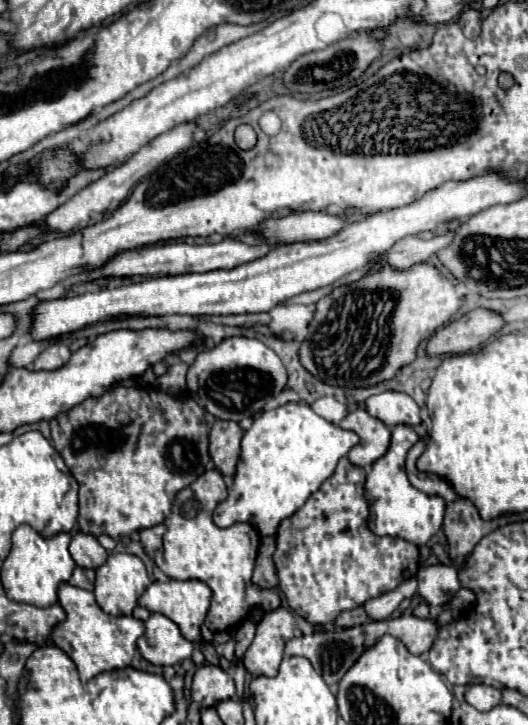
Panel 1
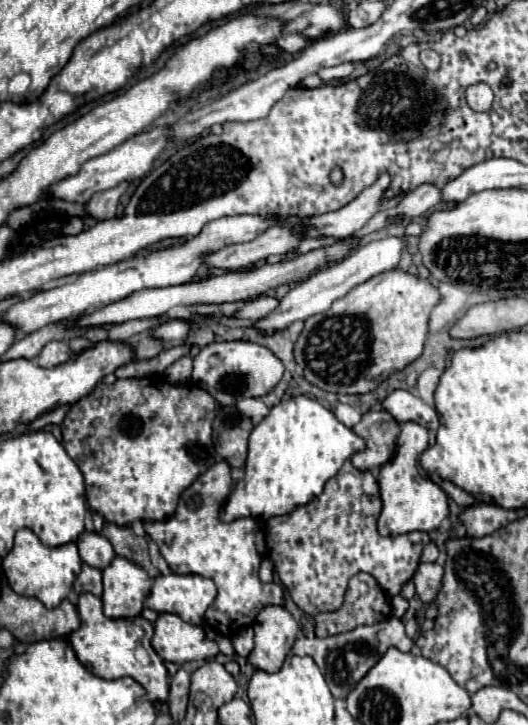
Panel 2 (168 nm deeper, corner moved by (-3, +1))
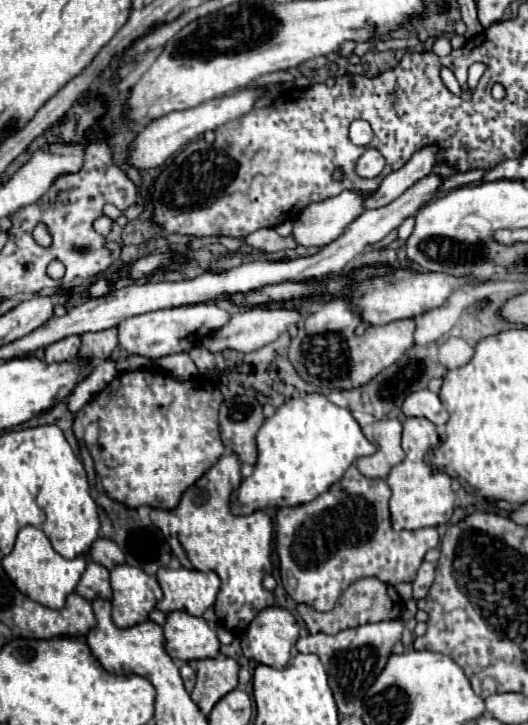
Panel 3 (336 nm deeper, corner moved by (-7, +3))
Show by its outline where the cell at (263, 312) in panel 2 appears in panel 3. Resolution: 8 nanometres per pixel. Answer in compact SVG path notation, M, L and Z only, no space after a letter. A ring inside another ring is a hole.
M205 303L135 315L119 323L119 345L125 347L129 355L141 355L149 359L181 353L181 351L187 351L189 345L199 345L197 341L207 337L207 333L221 329L229 321L229 317L231 315L219 309L217 305L205 305Z

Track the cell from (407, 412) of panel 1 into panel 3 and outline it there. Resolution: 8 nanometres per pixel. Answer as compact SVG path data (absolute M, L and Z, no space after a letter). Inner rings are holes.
M421 389L411 393L405 401L403 401L403 413L407 417L425 417L429 421L433 421L435 425L445 425L449 419L447 409L441 405L437 393L429 391L429 389Z

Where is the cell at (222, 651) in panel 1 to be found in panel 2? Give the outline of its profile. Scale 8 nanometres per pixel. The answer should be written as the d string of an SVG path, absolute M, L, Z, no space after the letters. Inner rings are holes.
M159 613L151 645L163 661L177 665L187 661L205 661L220 652L215 641L205 639L201 627L189 625L173 613Z

